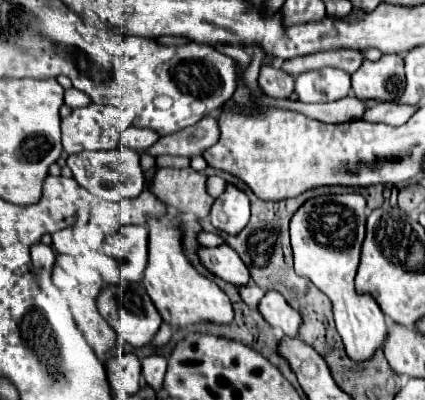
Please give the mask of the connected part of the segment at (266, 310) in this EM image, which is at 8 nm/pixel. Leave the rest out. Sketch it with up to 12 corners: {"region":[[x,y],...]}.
{"region":[[267,291],[259,313],[277,333],[299,335],[303,319],[281,293]]}

